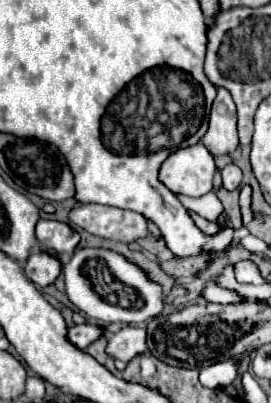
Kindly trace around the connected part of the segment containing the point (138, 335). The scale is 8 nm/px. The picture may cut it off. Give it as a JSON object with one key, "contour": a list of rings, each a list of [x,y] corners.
{"contour":[[[124,327],[114,335],[108,335],[106,351],[114,359],[130,361],[136,355],[146,351],[146,329],[142,327]]]}

